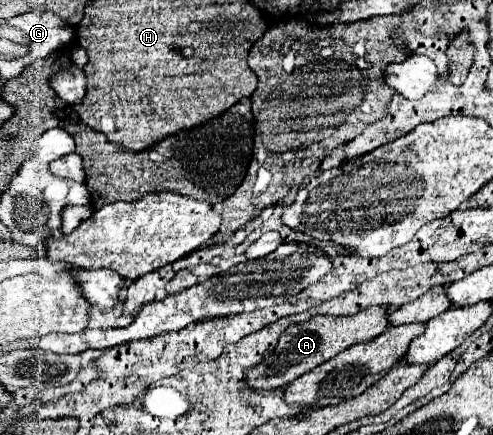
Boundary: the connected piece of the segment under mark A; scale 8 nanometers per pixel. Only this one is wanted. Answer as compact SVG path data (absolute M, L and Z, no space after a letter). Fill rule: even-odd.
M370 306L366 310L360 310L350 316L312 316L306 322L292 324L278 340L276 350L260 362L256 368L248 370L248 384L254 390L274 390L274 388L284 388L298 376L310 372L312 368L324 364L326 360L334 358L338 352L358 344L372 340L380 336L388 328L388 316L386 316L386 306Z

